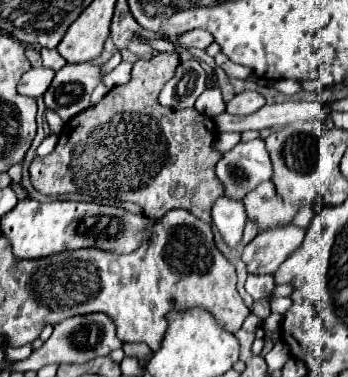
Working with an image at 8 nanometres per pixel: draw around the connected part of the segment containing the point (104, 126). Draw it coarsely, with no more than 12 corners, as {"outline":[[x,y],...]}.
{"outline":[[180,58],[68,120],[34,188],[186,208],[224,194],[214,120],[158,92]]}

